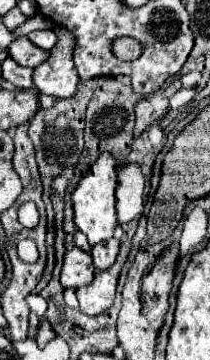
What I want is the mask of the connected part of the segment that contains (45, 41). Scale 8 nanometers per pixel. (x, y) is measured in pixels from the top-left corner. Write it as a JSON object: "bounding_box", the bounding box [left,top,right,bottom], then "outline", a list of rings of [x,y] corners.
{"bounding_box":[27,30,57,50],"outline":[[[37,30],[37,32],[29,32],[27,38],[29,38],[35,46],[39,46],[39,48],[43,48],[43,50],[53,48],[53,44],[57,42],[57,40],[55,40],[57,36],[55,36],[53,30]]]}

